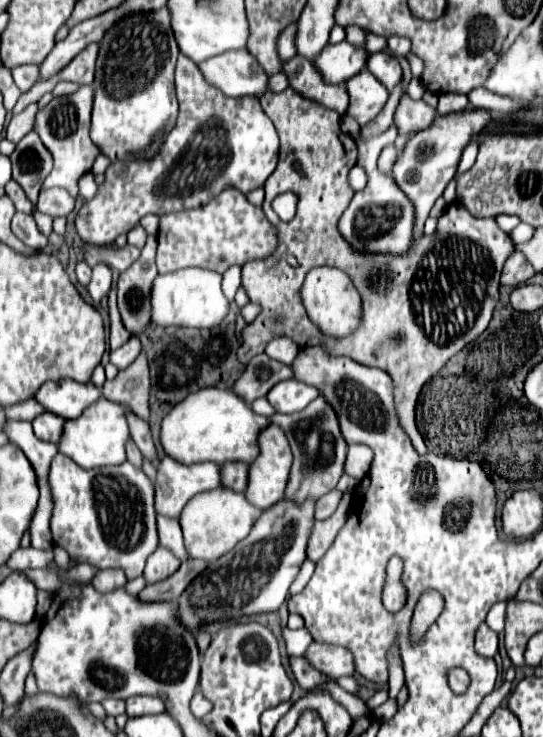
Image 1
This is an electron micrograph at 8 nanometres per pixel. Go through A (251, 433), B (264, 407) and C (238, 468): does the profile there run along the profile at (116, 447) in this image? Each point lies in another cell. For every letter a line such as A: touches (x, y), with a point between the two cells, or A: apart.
A: apart
B: apart
C: apart

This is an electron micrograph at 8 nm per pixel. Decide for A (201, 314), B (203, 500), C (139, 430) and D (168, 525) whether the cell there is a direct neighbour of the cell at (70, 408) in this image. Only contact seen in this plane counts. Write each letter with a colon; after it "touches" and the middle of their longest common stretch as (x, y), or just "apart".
A: apart
B: apart
C: apart
D: apart

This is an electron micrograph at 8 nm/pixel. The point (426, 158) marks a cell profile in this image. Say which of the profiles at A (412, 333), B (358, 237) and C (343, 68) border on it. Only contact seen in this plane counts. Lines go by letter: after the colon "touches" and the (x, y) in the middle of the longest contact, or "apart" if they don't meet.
A: touches (418, 244)
B: touches (408, 204)
C: apart

